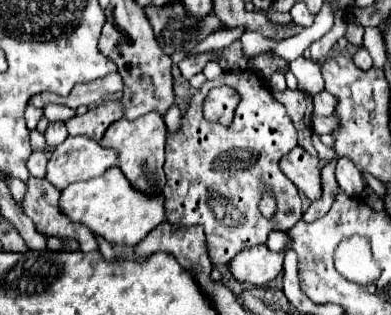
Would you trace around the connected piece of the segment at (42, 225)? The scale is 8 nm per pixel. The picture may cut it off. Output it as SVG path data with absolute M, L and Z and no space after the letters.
M29 177L25 199L21 203L21 211L35 223L35 229L45 237L57 239L75 239L83 253L97 251L99 245L89 229L83 225L73 225L67 217L57 213L57 197L61 195L59 189L53 189L49 181Z

